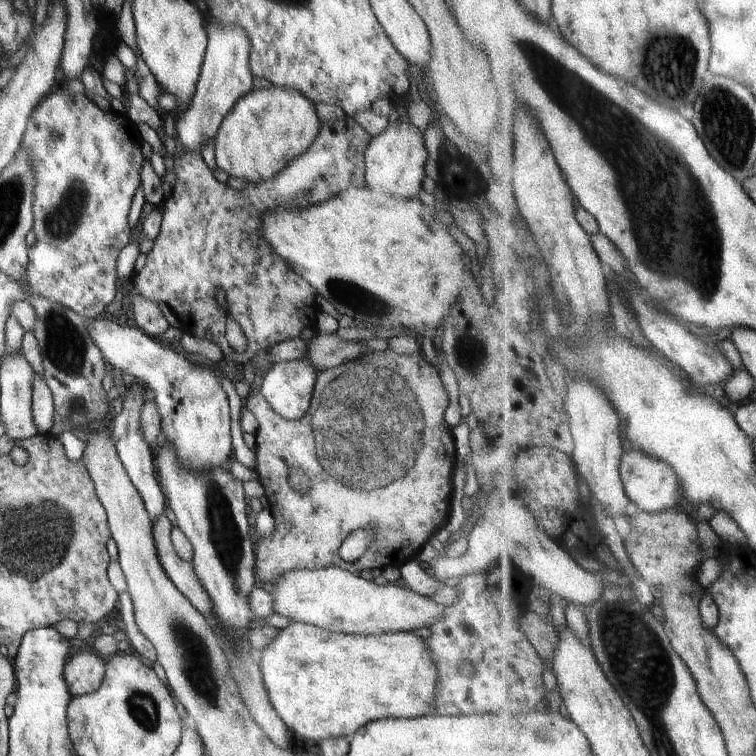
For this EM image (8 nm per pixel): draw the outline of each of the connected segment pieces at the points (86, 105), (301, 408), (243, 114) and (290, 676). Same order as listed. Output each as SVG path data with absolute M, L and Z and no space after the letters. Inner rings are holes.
M56 92L47 96L30 116L22 150L31 156L35 176L33 230L35 243L29 247L29 261L25 268L27 290L34 297L42 297L70 310L83 319L95 319L116 298L116 257L130 240L128 212L132 198L141 183L143 139L137 124L120 109L102 111L86 94ZM56 132L58 138L52 136Z
M296 359L272 366L270 370L260 377L256 390L266 399L278 416L291 420L302 418L311 408L311 398L318 370L313 368L313 363L308 359Z
M273 85L270 90L252 90L222 119L213 138L215 163L222 172L249 184L268 180L310 148L321 124L315 105L297 90Z
M293 622L261 654L261 671L270 702L290 733L316 740L316 745L330 737L350 737L368 723L383 719L411 719L433 714L439 676L426 641L413 632L381 635L347 635L322 627Z

